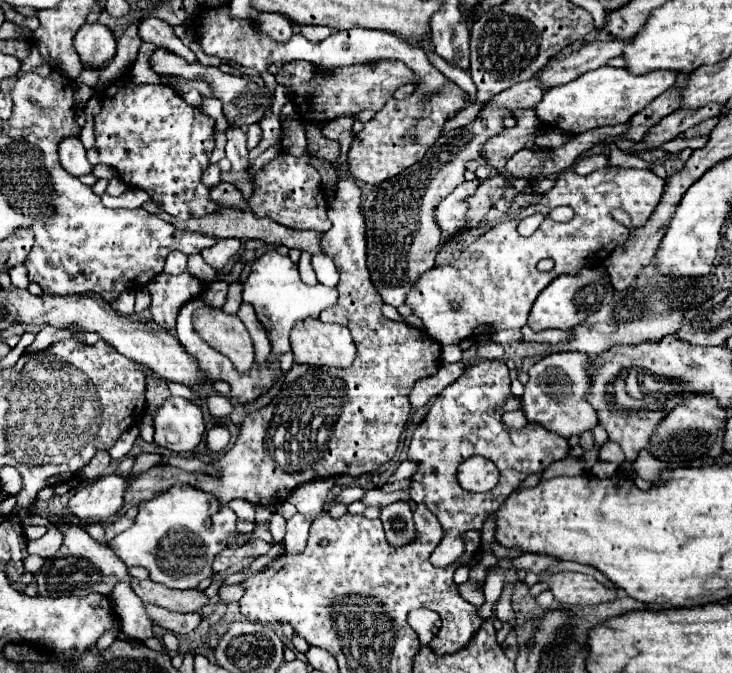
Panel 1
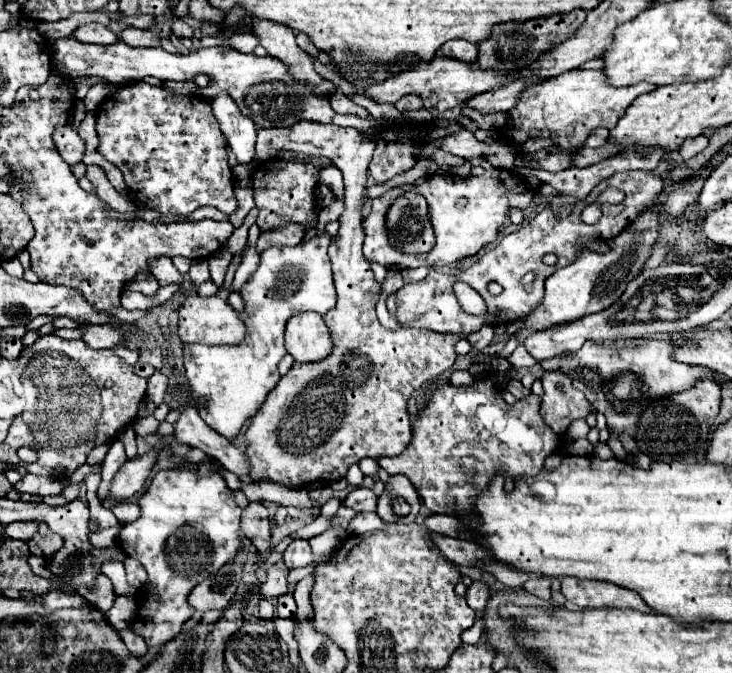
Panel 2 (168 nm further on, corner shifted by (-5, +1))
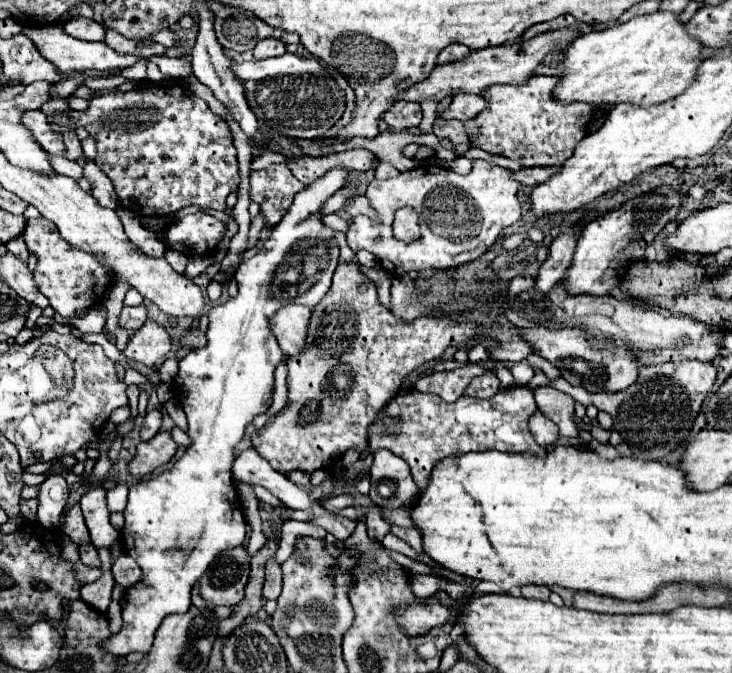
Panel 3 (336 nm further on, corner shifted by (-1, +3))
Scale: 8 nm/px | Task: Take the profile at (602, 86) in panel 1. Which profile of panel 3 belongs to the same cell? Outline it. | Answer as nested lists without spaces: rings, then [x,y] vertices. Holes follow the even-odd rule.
[[[531,77],[525,85],[491,85],[489,89],[485,89],[485,93],[481,93],[489,101],[485,113],[463,123],[469,137],[469,147],[509,157],[513,161],[519,161],[523,167],[553,167],[569,159],[573,155],[575,145],[587,134],[587,123],[591,115],[603,107],[585,105],[585,103],[561,105],[559,101],[553,99],[551,93],[555,85],[557,77]]]

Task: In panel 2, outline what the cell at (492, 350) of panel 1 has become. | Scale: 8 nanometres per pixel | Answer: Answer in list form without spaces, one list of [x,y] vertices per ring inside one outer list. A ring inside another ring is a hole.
[[[519,345],[513,353],[511,353],[511,365],[513,367],[517,367],[517,369],[521,369],[521,367],[531,367],[531,365],[535,365],[537,361],[527,353],[527,349],[523,347],[523,345]]]

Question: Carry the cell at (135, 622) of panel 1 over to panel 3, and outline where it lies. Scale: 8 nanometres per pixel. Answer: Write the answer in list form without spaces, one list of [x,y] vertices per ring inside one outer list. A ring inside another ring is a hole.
[[[95,487],[93,491],[85,493],[79,501],[85,525],[91,533],[91,541],[95,547],[109,547],[113,545],[115,539],[119,539],[119,531],[113,529],[109,523],[109,509],[107,509],[107,499],[105,499],[105,489]]]

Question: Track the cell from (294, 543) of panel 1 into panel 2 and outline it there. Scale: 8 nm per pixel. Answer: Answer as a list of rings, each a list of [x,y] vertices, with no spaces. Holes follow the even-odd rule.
[[[293,539],[289,543],[289,547],[285,549],[285,553],[283,553],[283,559],[285,559],[285,565],[289,569],[305,567],[305,565],[313,563],[313,555],[311,555],[309,543],[305,539]]]

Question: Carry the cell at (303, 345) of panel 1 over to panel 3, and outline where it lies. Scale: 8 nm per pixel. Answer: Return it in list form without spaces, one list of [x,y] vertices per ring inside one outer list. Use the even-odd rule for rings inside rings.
[[[285,305],[273,315],[273,321],[269,321],[273,335],[277,337],[277,343],[285,357],[291,357],[303,349],[307,327],[309,327],[309,317],[311,317],[309,307]]]

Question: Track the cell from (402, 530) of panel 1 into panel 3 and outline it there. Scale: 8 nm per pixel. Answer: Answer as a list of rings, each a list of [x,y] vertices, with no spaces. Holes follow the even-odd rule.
[[[381,449],[373,455],[375,461],[369,471],[371,501],[381,509],[407,509],[415,503],[419,489],[413,485],[409,467],[401,457]]]

